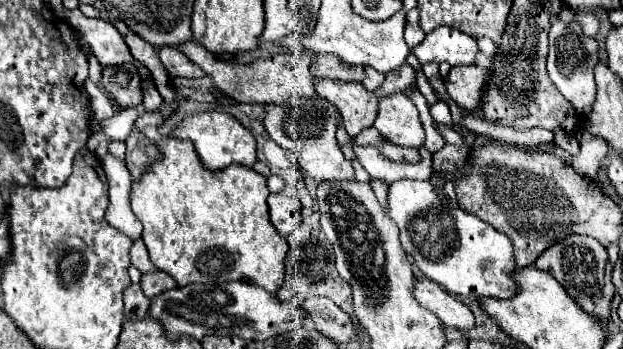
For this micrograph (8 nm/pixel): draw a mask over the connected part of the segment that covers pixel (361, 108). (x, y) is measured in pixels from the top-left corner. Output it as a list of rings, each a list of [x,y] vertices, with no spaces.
[[[317,80],[315,90],[319,96],[327,98],[339,108],[343,116],[343,128],[349,136],[357,136],[361,130],[373,126],[379,98],[373,92],[365,90],[361,84]]]

